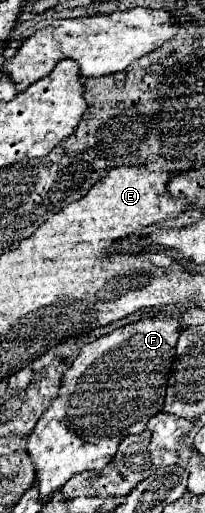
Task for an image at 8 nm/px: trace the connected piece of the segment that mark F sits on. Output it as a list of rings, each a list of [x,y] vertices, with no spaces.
[[[140,319],[136,323],[128,323],[88,345],[84,345],[70,365],[70,369],[62,375],[58,397],[52,405],[42,413],[34,431],[28,437],[28,453],[36,467],[38,489],[42,497],[52,495],[60,489],[72,475],[100,469],[112,461],[120,441],[126,435],[144,431],[150,417],[162,411],[166,383],[170,377],[170,367],[176,355],[176,341],[180,335],[178,319]]]

